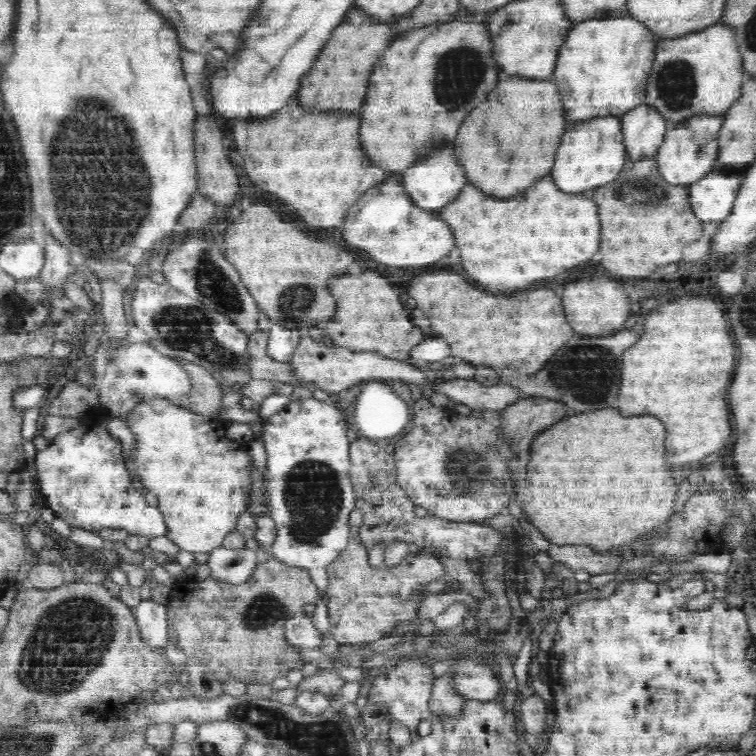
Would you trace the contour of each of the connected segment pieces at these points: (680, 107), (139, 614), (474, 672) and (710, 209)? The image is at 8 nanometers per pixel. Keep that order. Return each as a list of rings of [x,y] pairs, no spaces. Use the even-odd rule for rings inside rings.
[[[718,23],[718,26],[709,26],[699,31],[672,37],[659,39],[655,52],[656,58],[651,63],[647,74],[643,104],[656,109],[668,123],[680,124],[694,117],[723,116],[725,112],[740,98],[743,86],[742,53],[739,52],[734,32],[730,26]]]
[[[150,598],[144,599],[138,607],[133,609],[133,614],[144,642],[148,643],[152,649],[162,649],[164,654],[164,647],[169,642],[167,606],[161,606]]]
[[[474,661],[435,662],[430,666],[435,677],[454,671],[454,687],[465,698],[494,701],[504,687],[500,677],[485,663]]]
[[[713,170],[700,178],[700,180],[687,186],[690,208],[694,211],[695,216],[702,222],[722,222],[730,214],[731,207],[734,206],[735,195],[738,194],[739,184],[743,175],[744,172],[734,174]]]

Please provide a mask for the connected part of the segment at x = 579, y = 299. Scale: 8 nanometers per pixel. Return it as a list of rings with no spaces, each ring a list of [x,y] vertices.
[[[582,278],[564,288],[564,310],[570,326],[578,335],[586,337],[602,337],[623,328],[622,324],[630,316],[630,302],[626,290],[620,282],[610,278]]]

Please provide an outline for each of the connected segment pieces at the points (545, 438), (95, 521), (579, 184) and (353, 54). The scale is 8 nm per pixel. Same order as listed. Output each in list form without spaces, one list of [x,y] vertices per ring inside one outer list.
[[[614,408],[570,416],[546,434],[538,434],[532,442],[530,462],[526,464],[526,480],[522,482],[526,486],[520,488],[518,500],[524,504],[522,507],[527,516],[532,518],[531,523],[551,544],[586,544],[592,550],[610,552],[614,546],[622,546],[652,532],[658,524],[667,522],[675,514],[678,484],[664,462],[664,438],[664,424],[654,416],[624,418]]]
[[[102,406],[84,412],[79,425],[67,432],[60,433],[44,451],[38,451],[35,459],[37,485],[43,502],[56,517],[65,520],[71,527],[97,531],[100,528],[124,528],[129,534],[142,535],[153,539],[164,537],[168,532],[162,511],[154,510],[146,503],[144,495],[132,485],[129,471],[131,465],[124,460],[120,439],[110,435],[102,424],[107,414]]]
[[[620,116],[594,118],[590,121],[578,121],[568,127],[552,168],[554,184],[563,193],[576,195],[578,192],[590,192],[592,194],[593,189],[618,178],[627,161],[627,154],[623,150],[619,118]]]
[[[354,8],[348,10],[342,24],[332,31],[310,74],[302,78],[302,90],[298,92],[298,100],[304,109],[309,112],[358,110],[358,106],[362,106],[362,94],[366,94],[372,68],[396,37],[392,30],[390,38],[390,28],[393,28],[393,22],[374,22]]]

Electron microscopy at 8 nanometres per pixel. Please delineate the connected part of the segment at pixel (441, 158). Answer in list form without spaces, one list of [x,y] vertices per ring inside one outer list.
[[[454,146],[438,150],[426,157],[425,160],[418,160],[416,164],[410,165],[409,169],[402,172],[400,180],[402,186],[418,208],[427,210],[427,212],[438,212],[450,204],[466,186],[464,174],[462,174],[462,170],[458,170],[454,152],[456,152]]]

